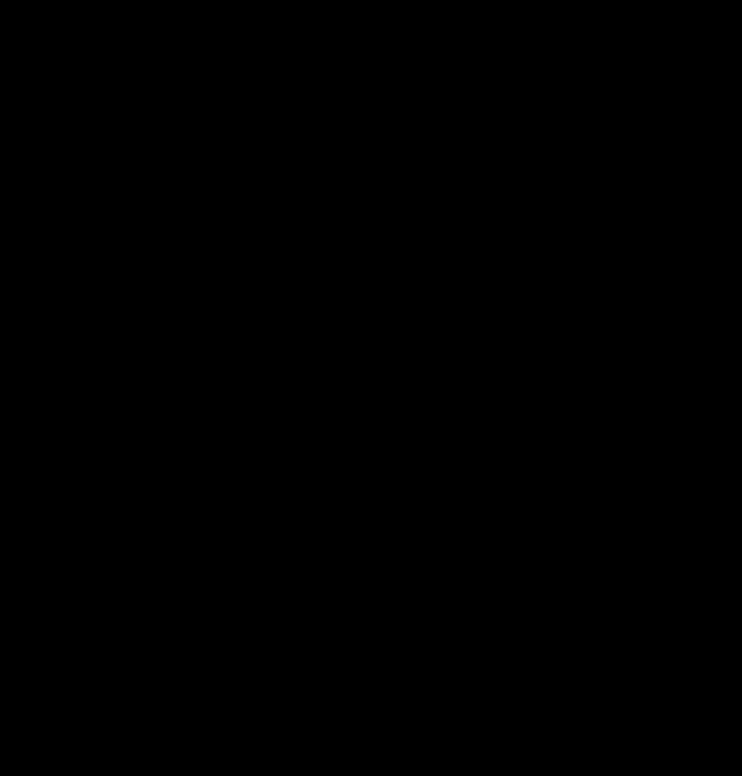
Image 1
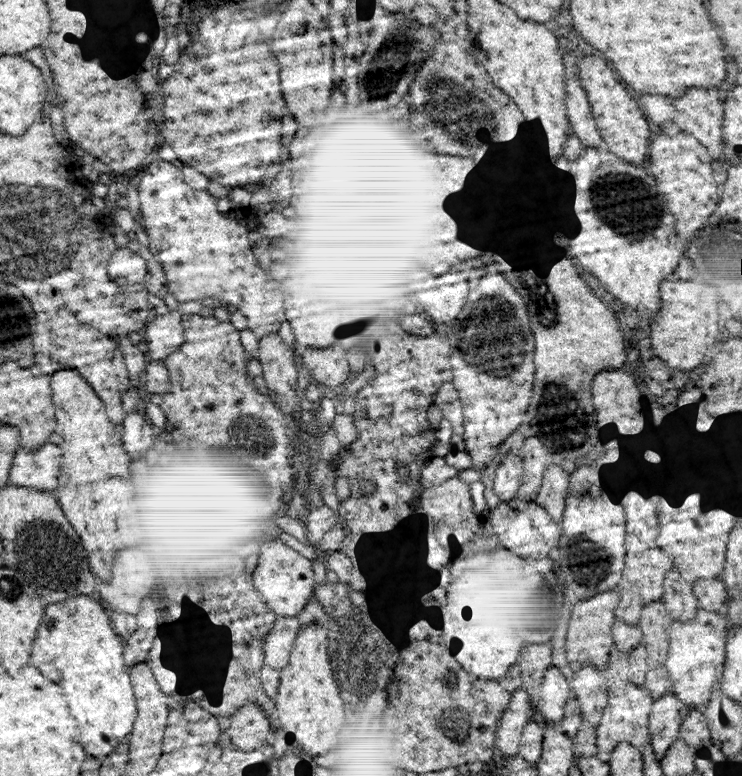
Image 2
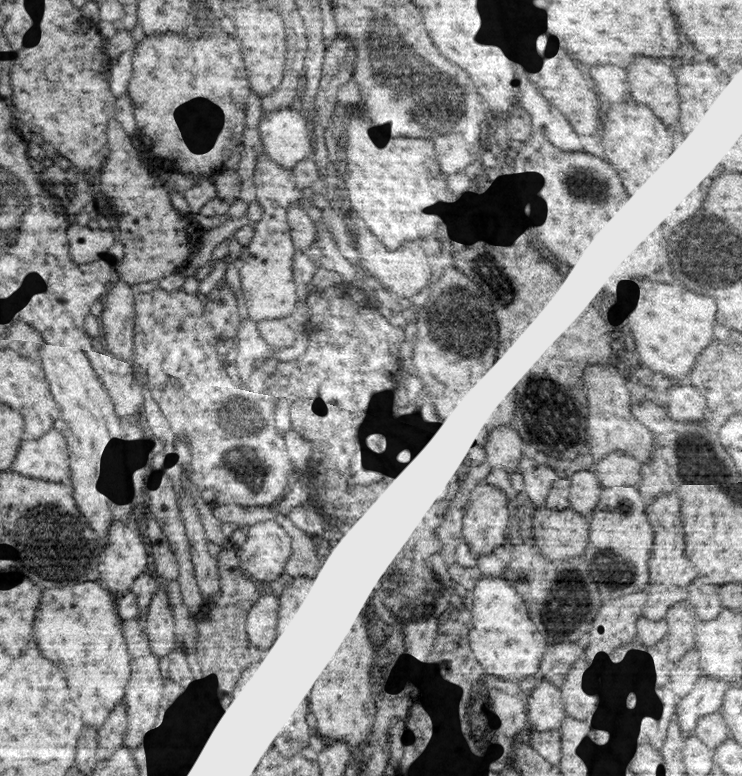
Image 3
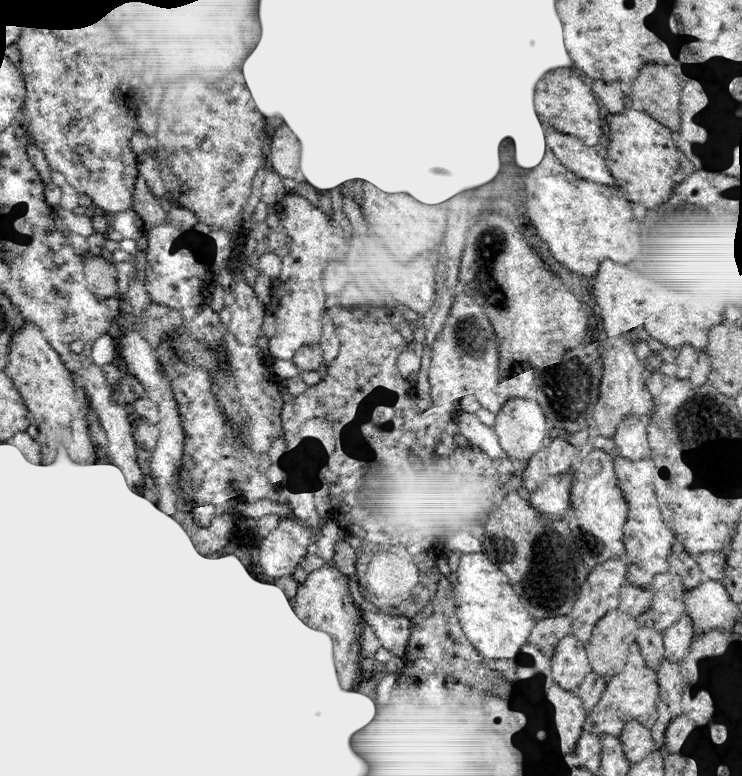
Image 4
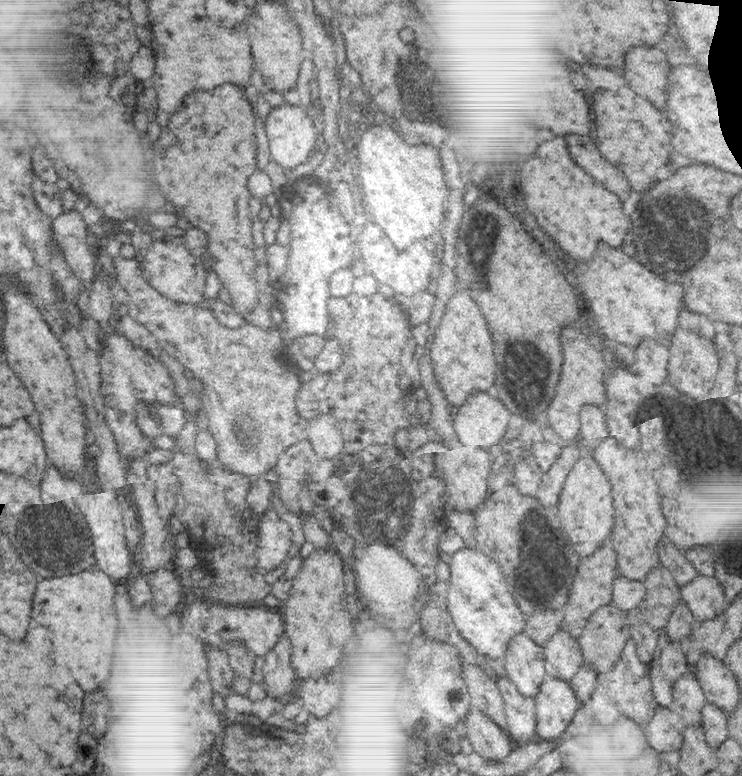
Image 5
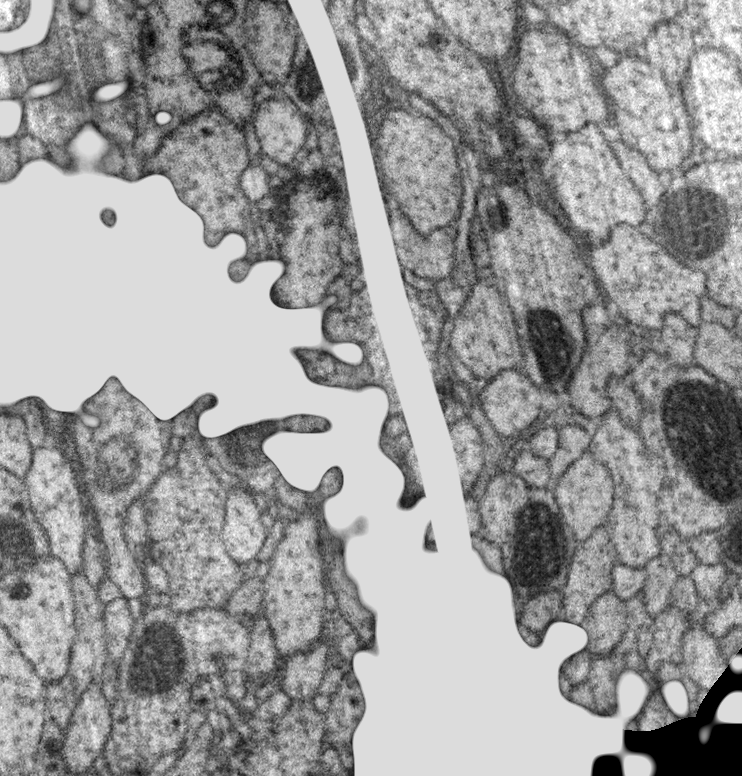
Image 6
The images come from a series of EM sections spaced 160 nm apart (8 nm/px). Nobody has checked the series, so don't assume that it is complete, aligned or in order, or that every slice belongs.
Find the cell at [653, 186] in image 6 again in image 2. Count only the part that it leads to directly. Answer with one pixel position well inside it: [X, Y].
[584, 126]

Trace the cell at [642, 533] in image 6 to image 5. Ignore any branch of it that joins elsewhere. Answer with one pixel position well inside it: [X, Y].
[638, 526]

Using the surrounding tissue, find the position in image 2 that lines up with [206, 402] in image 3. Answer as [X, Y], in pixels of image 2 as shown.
[213, 419]

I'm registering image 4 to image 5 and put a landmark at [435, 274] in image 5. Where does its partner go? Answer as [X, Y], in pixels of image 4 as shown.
[432, 279]

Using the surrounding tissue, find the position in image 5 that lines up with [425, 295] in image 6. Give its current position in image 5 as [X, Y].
[394, 301]

